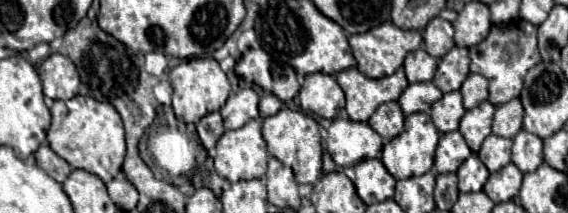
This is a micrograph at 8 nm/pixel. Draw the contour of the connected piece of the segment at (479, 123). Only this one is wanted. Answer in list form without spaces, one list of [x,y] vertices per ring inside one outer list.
[[[484,101],[482,105],[466,111],[466,115],[460,121],[460,133],[464,135],[470,149],[476,153],[482,145],[482,141],[492,133],[492,117],[494,117],[494,105],[490,101]]]

